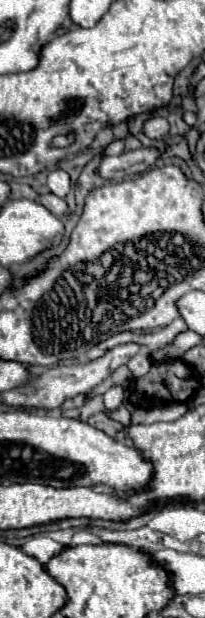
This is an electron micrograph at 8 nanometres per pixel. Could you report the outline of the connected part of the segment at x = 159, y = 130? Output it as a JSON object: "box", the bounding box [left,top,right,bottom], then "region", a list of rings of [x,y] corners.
{"box":[143,118,169,140],"region":[[[149,118],[143,126],[143,132],[151,138],[151,140],[161,140],[163,136],[167,136],[169,132],[169,122],[165,118]]]}

